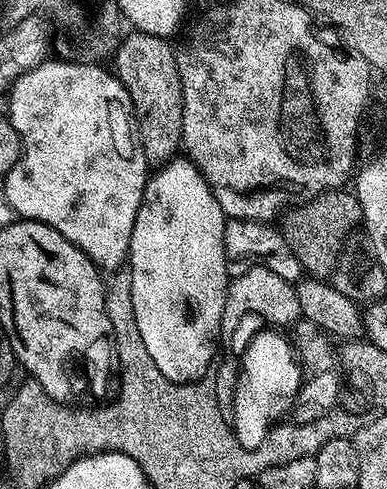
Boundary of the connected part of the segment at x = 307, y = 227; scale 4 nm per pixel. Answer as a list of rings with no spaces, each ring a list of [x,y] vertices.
[[[333,192],[318,197],[307,203],[297,214],[300,215],[289,224],[288,230],[286,229],[286,237],[294,256],[305,271],[309,270],[307,273],[313,279],[331,279],[334,271],[340,266],[340,253],[343,252],[352,229],[355,226],[357,229],[364,220],[355,193]]]

